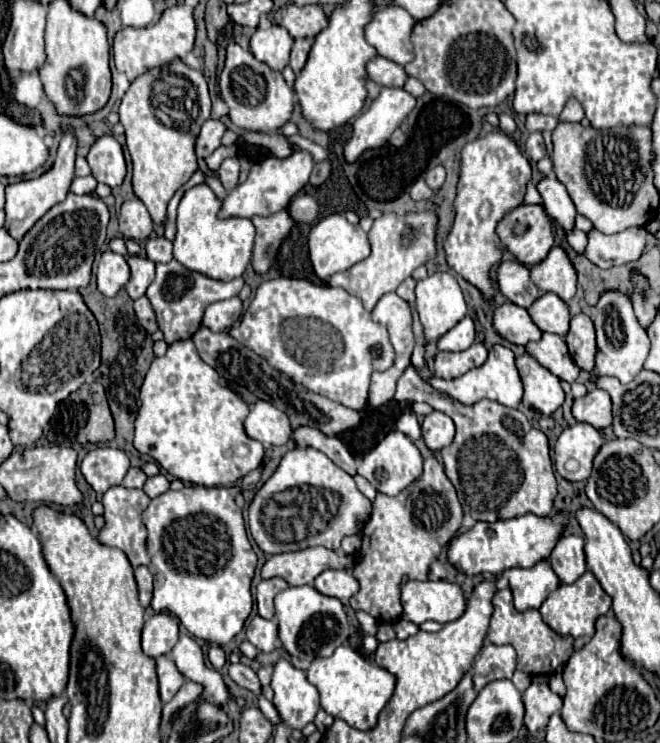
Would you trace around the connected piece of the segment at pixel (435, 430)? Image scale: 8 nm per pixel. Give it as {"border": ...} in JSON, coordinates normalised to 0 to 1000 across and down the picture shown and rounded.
{"border":[[[653,555],[653,557],[647,557],[641,571],[638,571],[638,579],[641,579],[644,598],[653,606],[659,606],[659,608],[674,603],[674,600],[680,600],[686,595],[686,590],[689,590],[689,571],[671,555]]]}

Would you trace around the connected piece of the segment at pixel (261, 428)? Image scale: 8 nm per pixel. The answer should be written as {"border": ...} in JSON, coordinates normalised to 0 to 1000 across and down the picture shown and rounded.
{"border":[[[389,538],[371,565],[371,581],[402,600],[426,600],[441,590],[441,573],[432,555],[402,538]]]}

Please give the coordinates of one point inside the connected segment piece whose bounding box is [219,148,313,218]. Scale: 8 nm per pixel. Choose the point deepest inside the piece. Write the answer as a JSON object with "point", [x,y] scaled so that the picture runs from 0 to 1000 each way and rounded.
{"point":[385,265]}

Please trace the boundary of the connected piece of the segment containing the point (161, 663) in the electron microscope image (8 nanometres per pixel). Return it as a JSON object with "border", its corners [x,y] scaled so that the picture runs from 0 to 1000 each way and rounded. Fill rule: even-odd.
{"border":[[[250,880],[238,886],[238,910],[241,910],[241,937],[244,945],[253,948],[268,929],[277,923],[277,907],[268,902],[265,891]]]}

